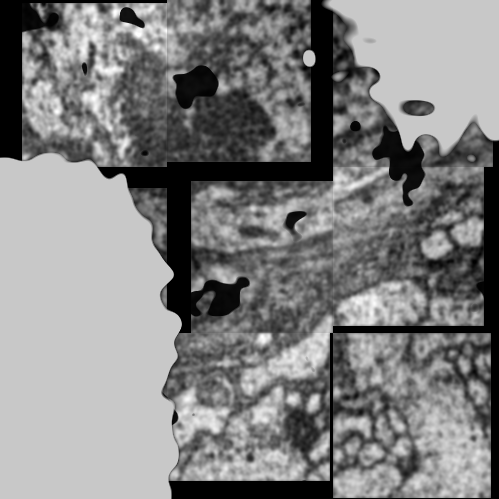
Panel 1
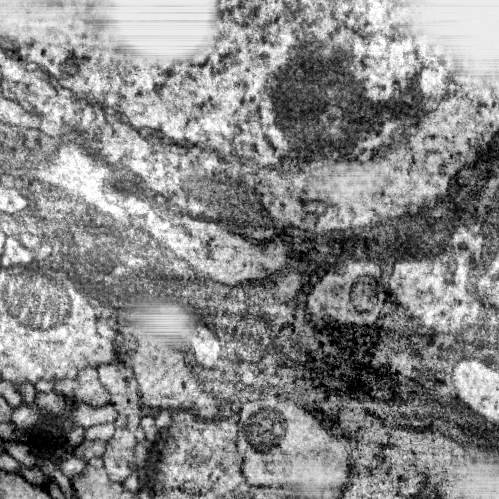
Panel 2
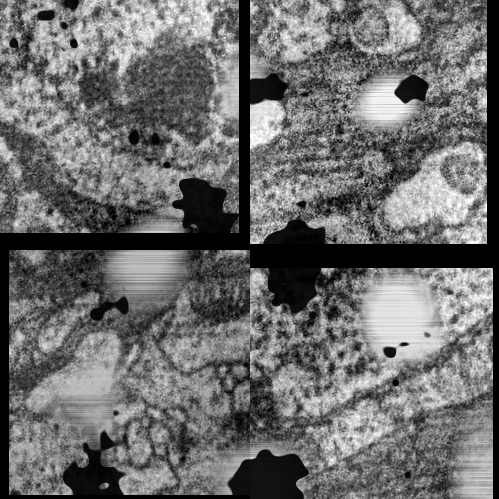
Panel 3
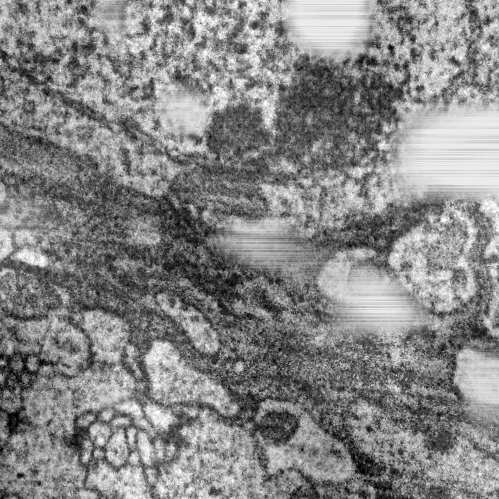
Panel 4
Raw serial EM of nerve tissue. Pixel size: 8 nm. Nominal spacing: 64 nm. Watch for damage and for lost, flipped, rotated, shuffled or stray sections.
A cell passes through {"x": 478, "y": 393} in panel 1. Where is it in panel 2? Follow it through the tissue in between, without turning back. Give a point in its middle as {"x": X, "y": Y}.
{"x": 25, "y": 417}

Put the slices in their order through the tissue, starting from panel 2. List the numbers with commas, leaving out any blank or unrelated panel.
2, 3, 4, 1

